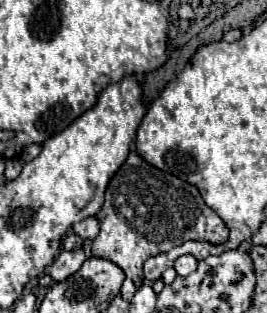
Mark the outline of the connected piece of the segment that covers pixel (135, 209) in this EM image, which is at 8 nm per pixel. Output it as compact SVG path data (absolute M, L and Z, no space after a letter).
M131 149L127 161L109 181L105 205L97 213L97 219L101 233L93 239L93 255L111 259L137 287L143 283L143 263L151 255L169 251L189 239L225 243L229 235L221 217L207 207L205 201L201 203L201 193L197 187L187 183L185 195L185 181L153 167L135 149Z

